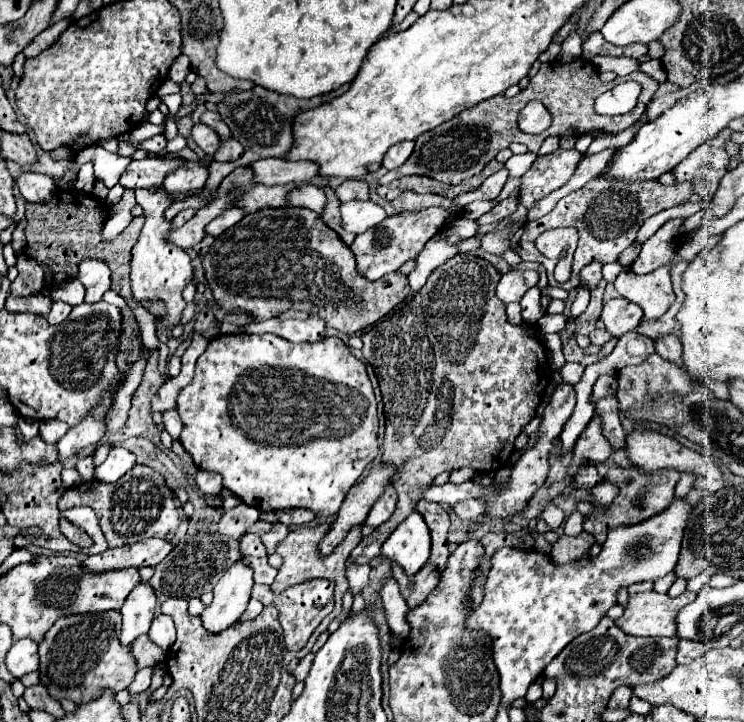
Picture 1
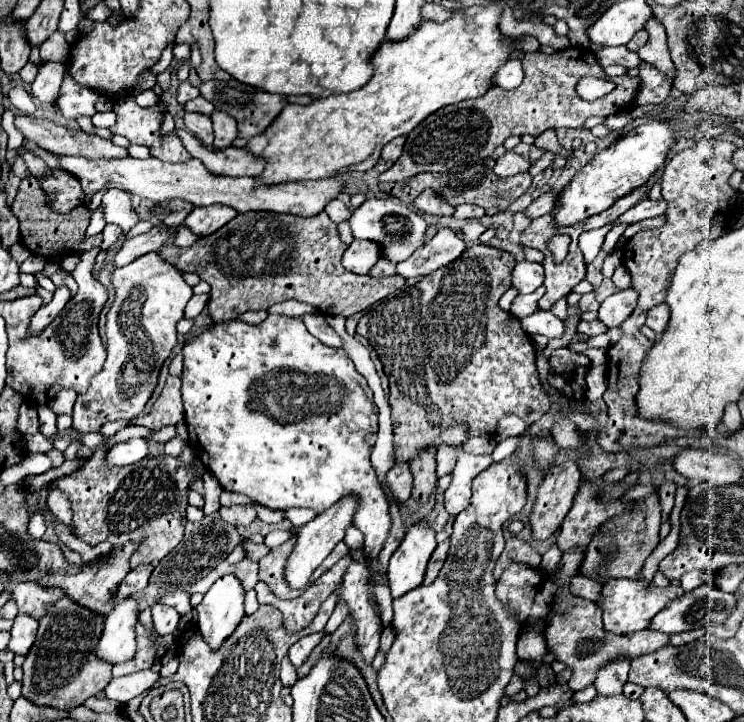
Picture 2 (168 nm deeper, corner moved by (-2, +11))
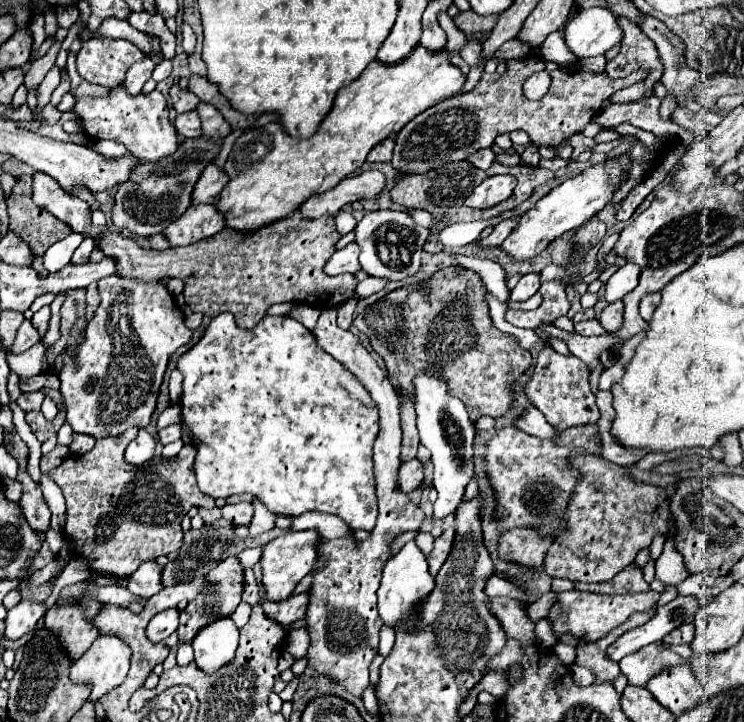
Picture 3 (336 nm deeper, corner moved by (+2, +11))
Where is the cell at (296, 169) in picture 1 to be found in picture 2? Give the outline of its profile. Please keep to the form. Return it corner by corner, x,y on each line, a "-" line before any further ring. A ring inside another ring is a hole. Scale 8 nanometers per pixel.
174,129
174,133
181,139
187,151
194,158
204,161
212,173
220,175
232,175
232,177
242,177
242,175
260,175
266,167
266,159
254,157
246,147
226,147
224,151
216,149
206,149
204,145
190,133
182,129

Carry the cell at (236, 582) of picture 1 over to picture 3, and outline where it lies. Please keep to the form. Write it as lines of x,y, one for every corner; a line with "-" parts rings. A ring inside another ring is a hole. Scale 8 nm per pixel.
232,619
216,621
208,629
200,629
192,641
194,663
204,673
216,673
220,667
232,663
238,647
238,629

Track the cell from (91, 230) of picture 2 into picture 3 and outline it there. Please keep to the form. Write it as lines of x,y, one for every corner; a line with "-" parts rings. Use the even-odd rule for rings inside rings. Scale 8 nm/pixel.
24,321
18,329
18,335
16,335
12,347
10,347
10,353
24,353
38,341
40,341
40,337
38,337
38,331
34,329
34,325
30,321

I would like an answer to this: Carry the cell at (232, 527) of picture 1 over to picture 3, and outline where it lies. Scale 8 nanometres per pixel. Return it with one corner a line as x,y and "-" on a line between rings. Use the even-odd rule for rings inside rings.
226,503
222,507
222,513
224,513
224,519
228,519
236,527
236,525
250,525
254,509
252,509
252,503
234,503
234,505

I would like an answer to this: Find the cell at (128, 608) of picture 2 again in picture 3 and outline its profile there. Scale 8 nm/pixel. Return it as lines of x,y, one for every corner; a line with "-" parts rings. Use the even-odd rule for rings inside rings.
98,637
92,649
70,667
70,681
76,685
90,685
88,701
96,703
124,683
128,667
128,647
118,637

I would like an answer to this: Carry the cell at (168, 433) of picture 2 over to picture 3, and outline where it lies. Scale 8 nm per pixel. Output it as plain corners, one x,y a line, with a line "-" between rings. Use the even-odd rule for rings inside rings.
168,425
168,427
158,431
158,439
160,439
162,445
168,445
168,443
180,439
180,435
182,435
182,427
180,425

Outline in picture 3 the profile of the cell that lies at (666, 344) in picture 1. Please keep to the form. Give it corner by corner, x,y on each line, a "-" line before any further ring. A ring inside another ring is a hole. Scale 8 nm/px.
648,293
648,295
644,295
644,297
640,299
640,317
642,317
644,321
650,321
654,309
660,305
660,299
662,299
660,293

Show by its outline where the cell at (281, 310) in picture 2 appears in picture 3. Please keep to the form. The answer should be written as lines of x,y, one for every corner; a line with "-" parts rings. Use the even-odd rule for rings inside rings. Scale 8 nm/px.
298,305
298,307
294,307
290,311
290,317
294,317
300,323
306,323
308,329
312,331
316,327
318,317
320,317
320,309
318,307
312,307
312,305

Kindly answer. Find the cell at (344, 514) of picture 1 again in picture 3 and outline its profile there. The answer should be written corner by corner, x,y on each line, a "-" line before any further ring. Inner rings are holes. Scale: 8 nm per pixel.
286,531
284,535
268,541
262,549
262,587
266,591
268,601
284,601
292,595
294,587
310,573
312,565
318,559
316,545
320,541
320,535
316,531

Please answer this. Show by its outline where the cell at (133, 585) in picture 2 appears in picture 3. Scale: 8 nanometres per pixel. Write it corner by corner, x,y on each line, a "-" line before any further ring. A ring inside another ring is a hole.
148,561
144,565
140,565
140,569
136,573
130,575
130,583
128,583
128,591
140,597
152,597
158,591
162,591
162,567
156,561

